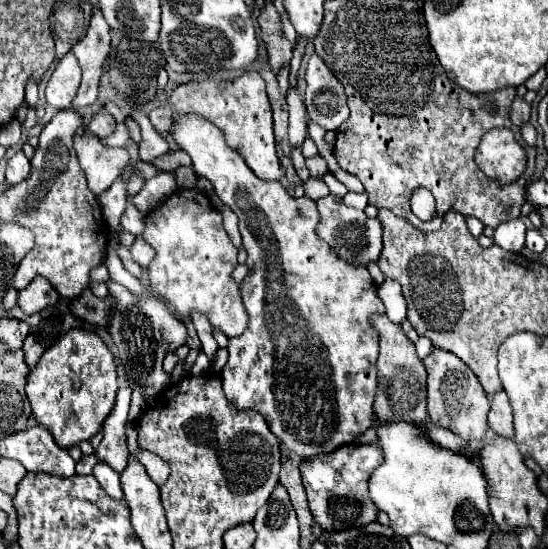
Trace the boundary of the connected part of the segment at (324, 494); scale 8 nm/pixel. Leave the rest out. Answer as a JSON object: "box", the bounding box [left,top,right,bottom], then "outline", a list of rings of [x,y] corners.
{"box":[302,446,382,532],"outline":[[[340,446],[332,454],[314,456],[302,462],[302,482],[306,488],[308,504],[314,520],[326,532],[336,532],[336,528],[366,526],[376,520],[376,508],[366,496],[366,480],[370,472],[382,464],[382,450],[378,446]]]}

